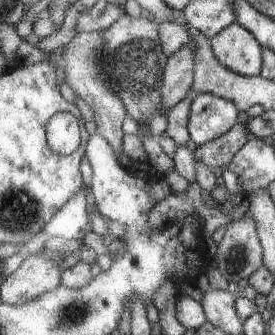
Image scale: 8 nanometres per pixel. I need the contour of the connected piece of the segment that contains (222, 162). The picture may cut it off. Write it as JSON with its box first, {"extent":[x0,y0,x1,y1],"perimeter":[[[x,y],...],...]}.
{"extent":[194,124,251,172],"perimeter":[[[236,124],[218,139],[199,146],[194,155],[215,172],[231,164],[235,155],[250,141],[251,133],[246,125]]]}

